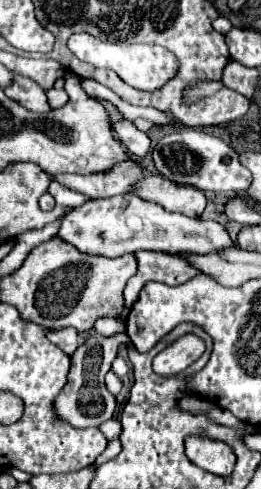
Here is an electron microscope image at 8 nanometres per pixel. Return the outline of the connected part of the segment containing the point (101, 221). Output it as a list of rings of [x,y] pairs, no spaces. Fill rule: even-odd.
[[[134,195],[90,199],[84,205],[74,207],[64,217],[58,237],[76,245],[80,251],[100,253],[106,257],[118,257],[118,255],[136,253],[142,249],[164,251],[174,255],[182,255],[182,253],[208,255],[208,253],[216,253],[220,249],[228,249],[236,245],[236,241],[232,241],[226,229],[216,221],[170,213],[162,205],[144,201]]]

